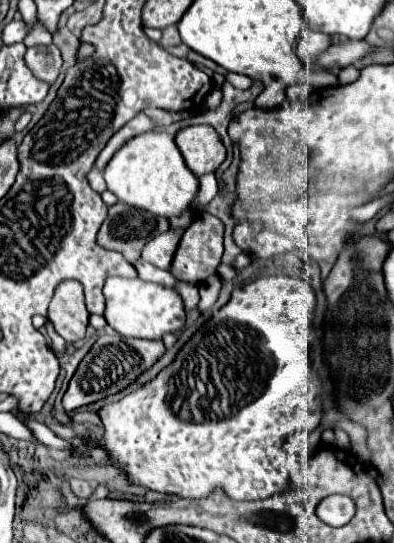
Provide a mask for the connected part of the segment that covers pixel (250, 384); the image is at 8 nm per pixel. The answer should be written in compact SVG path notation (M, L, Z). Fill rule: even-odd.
M302 244L302 248L296 250L296 276L300 276L302 279L282 273L268 272L262 267L263 264L262 261L252 260L242 270L250 271L250 281L236 287L236 290L232 292L232 300L220 312L216 312L210 318L210 322L206 322L192 336L192 340L188 340L184 344L184 348L176 354L176 360L166 370L162 370L158 374L158 378L144 384L136 392L128 394L120 402L108 404L102 408L102 424L106 430L102 448L110 454L110 458L116 462L116 466L122 472L126 472L130 476L130 480L134 480L136 484L150 488L150 490L156 490L156 492L176 494L180 498L204 498L214 488L222 488L234 500L263 500L274 496L274 492L284 492L286 488L292 488L294 478L312 480L309 460L313 455L310 453L310 443L306 440L306 434L310 434L318 427L320 414L322 414L322 404L320 404L322 382L314 376L314 370L310 366L310 336L312 336L310 320L312 320L312 312L316 306L316 296L314 296L312 286L306 282L312 280L312 244L308 248L304 248L304 244ZM294 436L298 436L300 440L296 442L296 446L286 448L286 444L290 442L288 439L292 439Z

